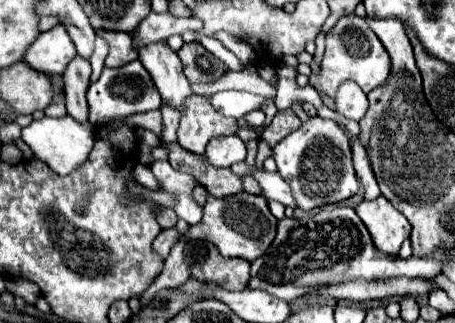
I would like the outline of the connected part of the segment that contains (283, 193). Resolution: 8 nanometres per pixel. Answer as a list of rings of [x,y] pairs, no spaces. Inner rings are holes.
[[[248,142],[248,148],[250,150],[248,150],[248,156],[246,156],[244,162],[248,166],[250,176],[258,182],[258,186],[262,190],[262,196],[266,200],[276,200],[276,202],[280,202],[284,206],[296,208],[296,202],[292,198],[292,192],[290,192],[288,182],[284,182],[284,178],[278,172],[266,172],[262,168],[256,168],[256,160],[254,160],[256,150],[252,150],[252,148],[256,148],[256,142]]]

